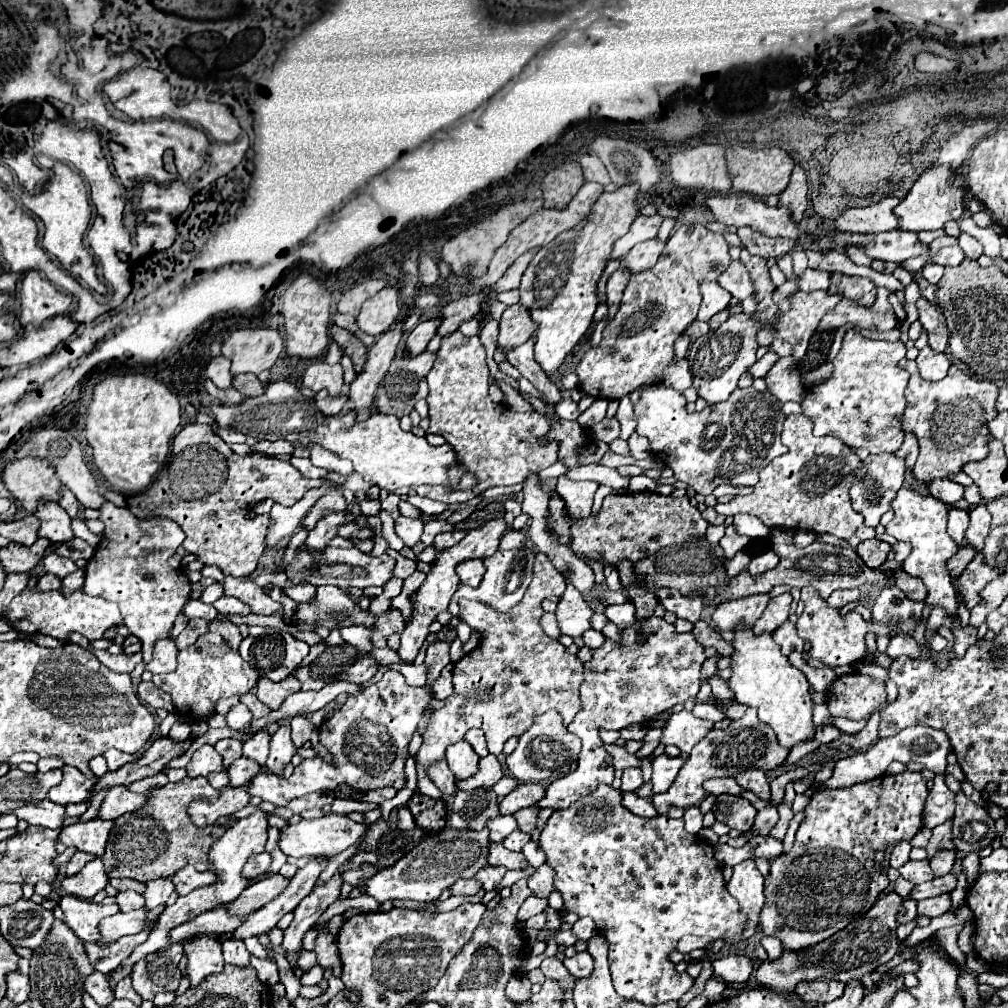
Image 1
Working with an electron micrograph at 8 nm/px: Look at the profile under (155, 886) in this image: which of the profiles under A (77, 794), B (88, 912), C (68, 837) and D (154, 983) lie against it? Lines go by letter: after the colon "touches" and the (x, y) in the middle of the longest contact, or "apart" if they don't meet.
A: apart
B: apart
C: apart
D: apart

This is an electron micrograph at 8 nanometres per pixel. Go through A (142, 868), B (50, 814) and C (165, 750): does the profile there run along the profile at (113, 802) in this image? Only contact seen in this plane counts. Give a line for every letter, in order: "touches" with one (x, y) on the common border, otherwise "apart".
A: touches (134, 810)
B: apart
C: touches (121, 785)

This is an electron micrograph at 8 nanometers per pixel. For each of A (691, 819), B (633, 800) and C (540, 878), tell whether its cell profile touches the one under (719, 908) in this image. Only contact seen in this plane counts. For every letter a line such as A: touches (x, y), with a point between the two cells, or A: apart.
A: touches (685, 829)
B: touches (632, 811)
C: touches (554, 871)

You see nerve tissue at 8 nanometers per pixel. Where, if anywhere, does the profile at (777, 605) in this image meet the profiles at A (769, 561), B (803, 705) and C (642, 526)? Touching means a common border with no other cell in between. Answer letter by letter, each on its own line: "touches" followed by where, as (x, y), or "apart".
A: apart
B: touches (760, 633)
C: apart

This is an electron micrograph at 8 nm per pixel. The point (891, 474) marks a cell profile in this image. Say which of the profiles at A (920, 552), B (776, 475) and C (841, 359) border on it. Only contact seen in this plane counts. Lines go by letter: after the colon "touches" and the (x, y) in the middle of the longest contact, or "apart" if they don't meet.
A: touches (894, 497)
B: touches (850, 496)
C: touches (882, 452)

